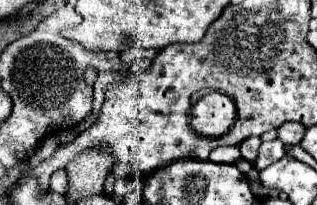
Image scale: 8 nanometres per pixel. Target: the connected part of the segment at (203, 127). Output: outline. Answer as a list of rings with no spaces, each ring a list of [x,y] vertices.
[[[212,91],[194,105],[192,125],[194,129],[198,129],[198,133],[204,133],[204,136],[222,136],[234,121],[234,109],[236,107],[230,97]]]

